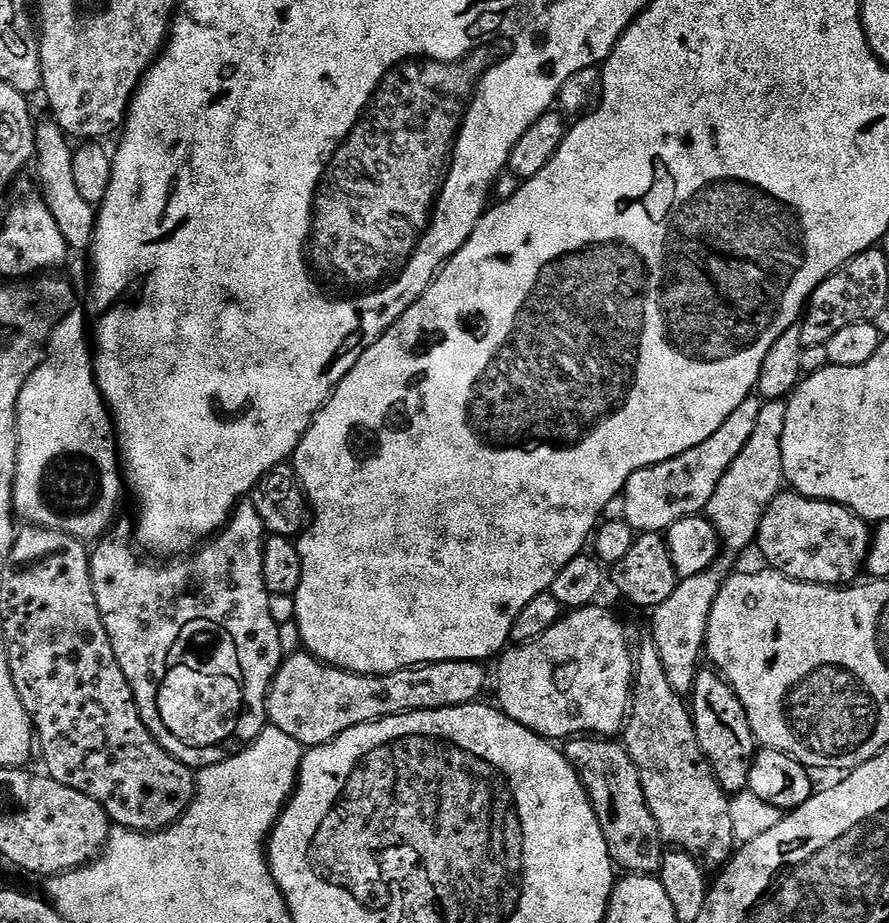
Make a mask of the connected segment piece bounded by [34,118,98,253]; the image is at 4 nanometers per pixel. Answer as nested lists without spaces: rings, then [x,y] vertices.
[[[55,119],[40,120],[36,126],[36,155],[35,163],[40,163],[40,184],[44,187],[43,199],[48,201],[48,209],[54,214],[54,220],[58,222],[58,228],[62,230],[62,236],[66,238],[69,249],[73,253],[87,253],[92,247],[92,239],[96,237],[97,209],[78,191],[78,185],[74,182],[74,166],[72,165],[72,153],[74,151],[69,137],[64,135],[62,129],[56,124]]]

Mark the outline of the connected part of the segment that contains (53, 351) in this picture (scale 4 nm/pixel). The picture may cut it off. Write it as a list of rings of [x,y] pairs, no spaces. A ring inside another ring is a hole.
[[[65,311],[56,321],[52,329],[52,339],[46,349],[46,355],[30,374],[26,386],[22,386],[22,394],[16,403],[16,433],[18,434],[18,462],[16,463],[16,482],[12,495],[12,507],[15,515],[28,526],[37,528],[59,528],[60,531],[77,536],[85,542],[96,542],[113,527],[116,516],[116,503],[120,500],[120,484],[122,488],[122,457],[118,451],[116,429],[112,422],[112,414],[104,402],[104,396],[96,384],[96,365],[94,348],[90,343],[90,328],[84,325],[84,316],[80,312]],[[56,452],[84,452],[91,454],[92,460],[104,472],[102,478],[102,495],[95,510],[86,518],[77,520],[56,520],[48,508],[44,508],[44,500],[40,500],[40,472],[44,472],[44,464],[48,464]]]

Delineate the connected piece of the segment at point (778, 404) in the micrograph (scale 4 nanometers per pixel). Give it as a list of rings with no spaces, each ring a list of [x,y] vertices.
[[[765,400],[758,410],[758,422],[754,422],[754,434],[742,448],[742,454],[730,462],[730,470],[722,474],[718,490],[705,506],[703,515],[714,526],[716,535],[725,553],[736,556],[756,543],[756,535],[762,522],[762,514],[774,502],[774,498],[785,487],[782,466],[782,430],[786,426],[787,400]]]

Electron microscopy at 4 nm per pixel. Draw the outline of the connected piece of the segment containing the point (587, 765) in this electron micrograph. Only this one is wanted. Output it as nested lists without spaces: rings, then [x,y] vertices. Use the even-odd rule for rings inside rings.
[[[585,734],[567,741],[562,751],[570,766],[574,766],[582,786],[588,792],[590,802],[594,806],[594,814],[598,818],[598,826],[602,826],[602,838],[606,838],[606,846],[612,856],[613,865],[624,874],[656,876],[666,855],[666,845],[660,837],[658,822],[654,822],[654,814],[650,814],[650,806],[642,790],[642,778],[638,774],[638,766],[634,766],[634,758],[630,758],[628,749],[615,739],[593,738]]]

